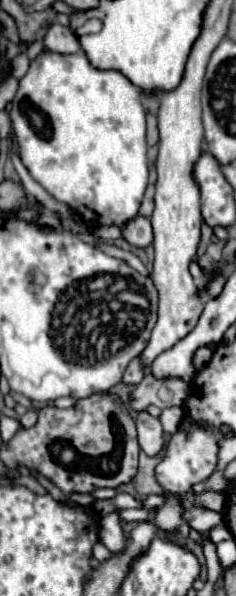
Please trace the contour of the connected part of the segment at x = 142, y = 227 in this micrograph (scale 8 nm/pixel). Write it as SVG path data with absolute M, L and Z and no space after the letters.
M138 215L122 227L124 239L134 247L148 247L152 243L152 225L148 217Z

